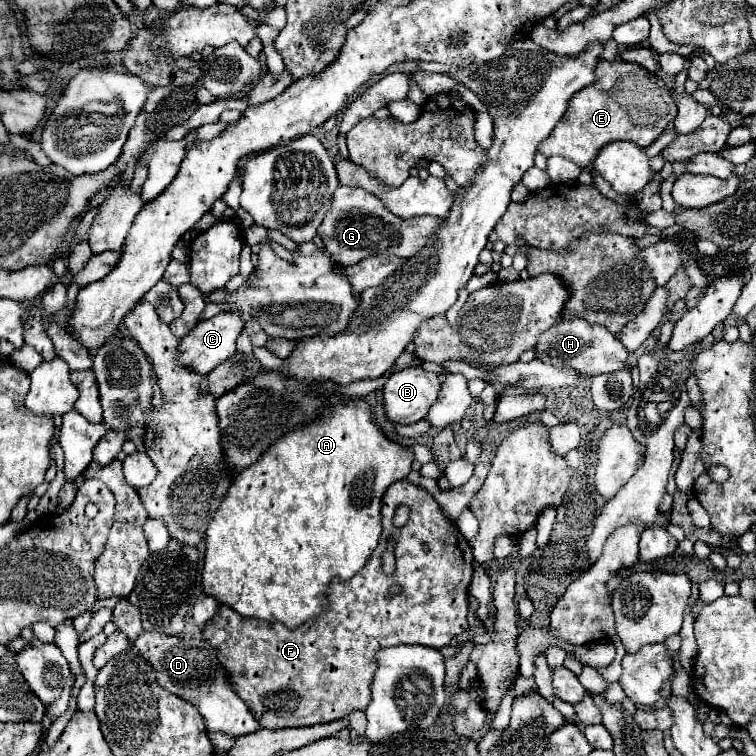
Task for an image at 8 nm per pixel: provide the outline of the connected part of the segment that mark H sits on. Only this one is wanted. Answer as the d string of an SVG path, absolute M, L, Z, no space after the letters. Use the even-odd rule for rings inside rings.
M573 319L573 321L563 321L555 323L549 331L545 331L539 337L539 343L535 347L539 353L539 359L557 367L573 367L583 375L601 375L601 373L615 373L621 369L629 369L627 365L627 355L629 351L617 343L617 339L601 325L591 325L583 319Z

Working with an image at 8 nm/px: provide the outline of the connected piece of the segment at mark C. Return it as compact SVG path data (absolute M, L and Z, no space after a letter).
M223 311L211 319L201 319L179 343L179 363L189 365L197 373L211 373L219 363L235 353L235 341L243 331L241 311Z

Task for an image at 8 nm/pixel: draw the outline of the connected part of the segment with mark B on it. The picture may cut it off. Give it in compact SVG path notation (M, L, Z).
M409 367L397 373L391 373L387 383L383 385L383 407L391 421L409 425L419 419L423 419L431 407L431 403L437 399L437 393L441 389L441 381L435 373L427 373L421 367Z

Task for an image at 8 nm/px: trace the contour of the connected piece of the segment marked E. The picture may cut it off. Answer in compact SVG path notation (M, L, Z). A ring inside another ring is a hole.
M601 59L597 65L597 81L573 95L563 121L559 121L553 133L539 145L539 153L545 157L561 155L579 167L589 167L607 143L633 141L647 147L665 131L675 115L677 107L661 79L647 73L645 67L637 63Z

